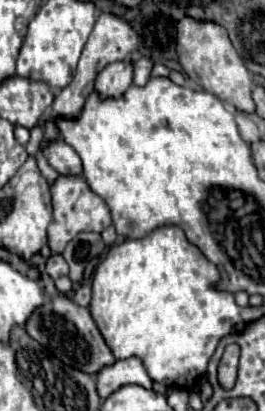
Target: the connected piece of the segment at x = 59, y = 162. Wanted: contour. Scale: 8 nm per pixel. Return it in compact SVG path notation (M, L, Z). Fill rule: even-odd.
M52 139L42 149L48 163L60 173L60 175L78 175L82 171L82 161L78 153L66 145L62 139Z

